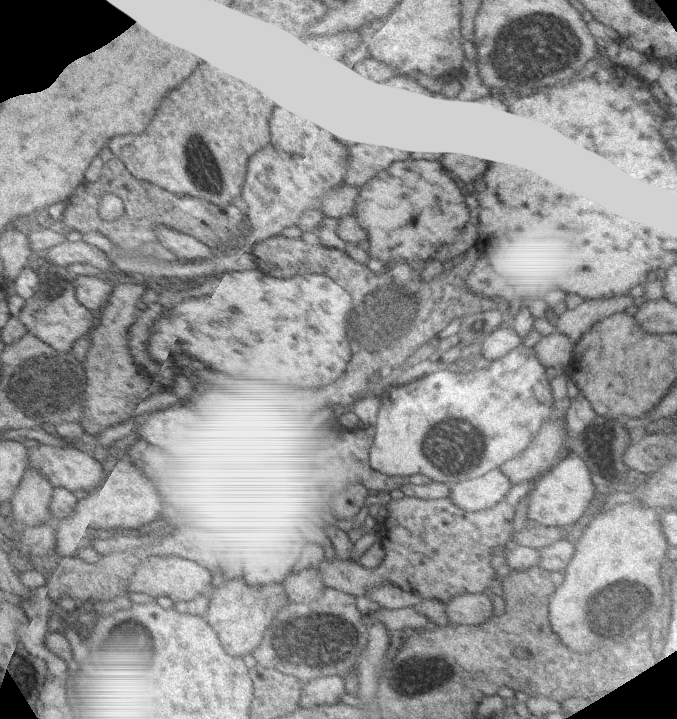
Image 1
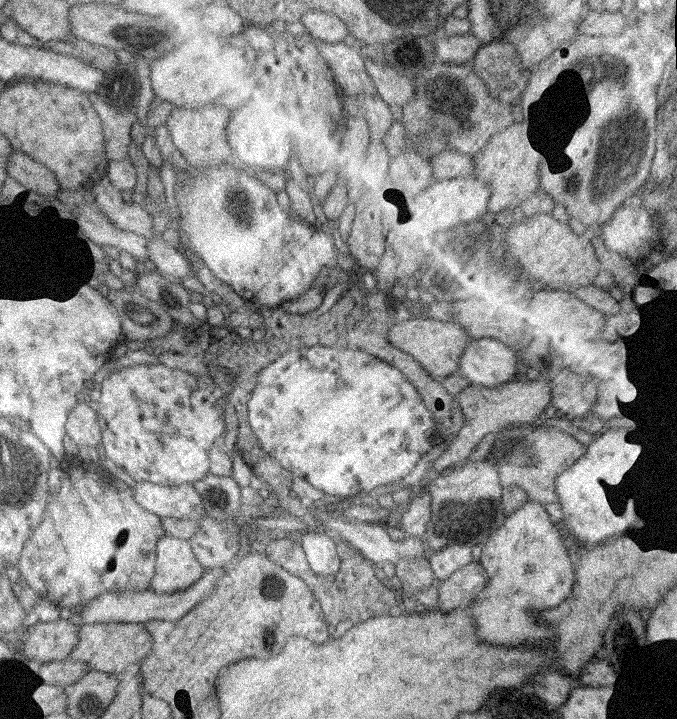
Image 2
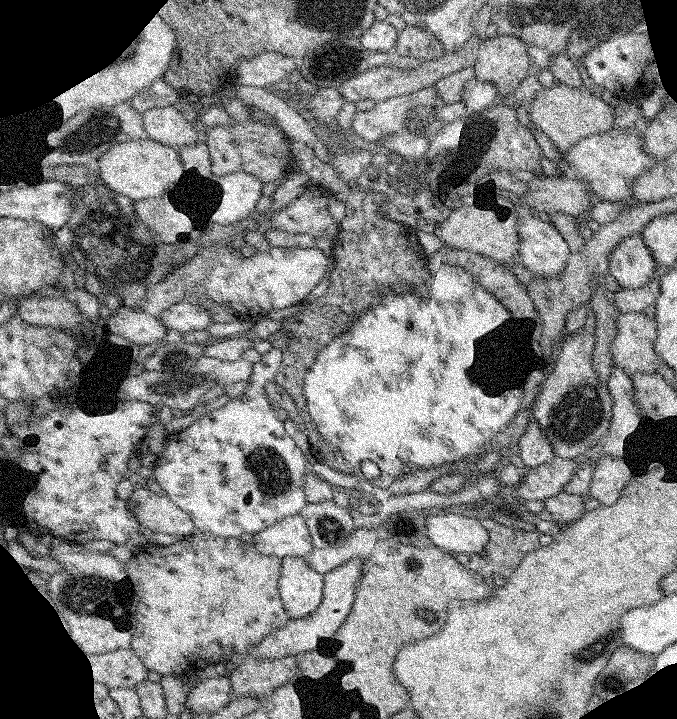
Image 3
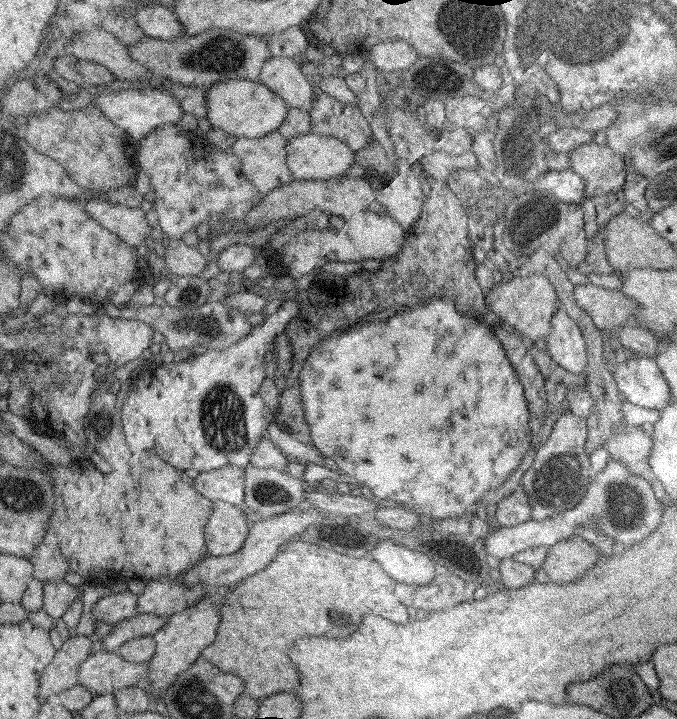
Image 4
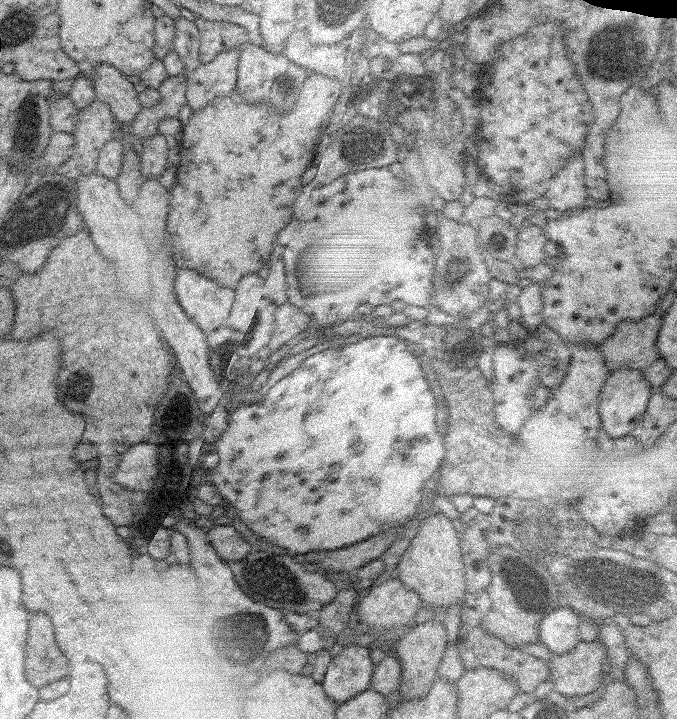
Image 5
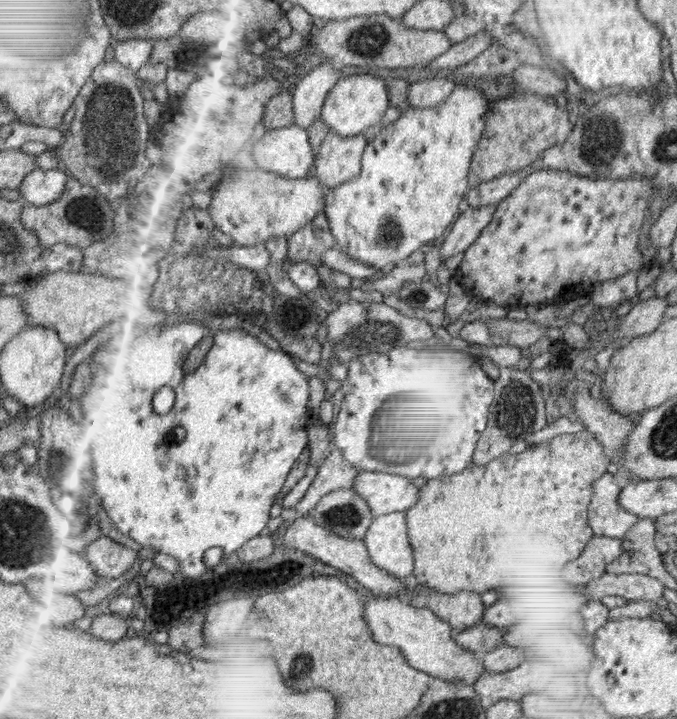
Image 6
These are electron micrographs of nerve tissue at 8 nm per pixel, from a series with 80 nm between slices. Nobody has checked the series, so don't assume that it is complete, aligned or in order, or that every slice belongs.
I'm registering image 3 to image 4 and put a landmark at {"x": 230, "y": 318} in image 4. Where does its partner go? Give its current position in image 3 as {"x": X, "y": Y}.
{"x": 235, "y": 361}

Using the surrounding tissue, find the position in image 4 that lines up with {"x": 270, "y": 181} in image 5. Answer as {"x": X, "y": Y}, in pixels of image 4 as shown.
{"x": 130, "y": 478}

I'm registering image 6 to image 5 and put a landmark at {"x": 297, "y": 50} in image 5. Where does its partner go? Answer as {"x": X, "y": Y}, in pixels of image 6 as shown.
{"x": 633, "y": 476}

